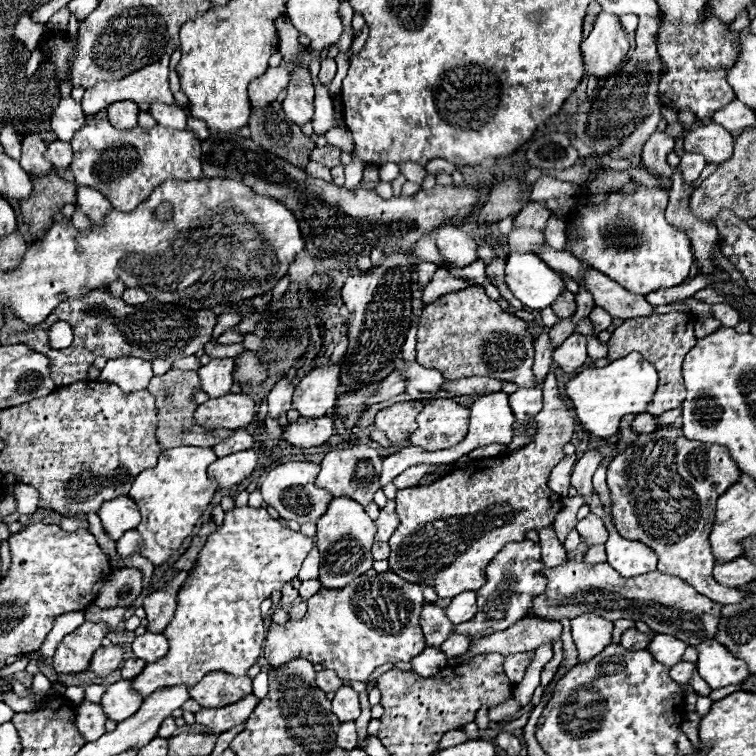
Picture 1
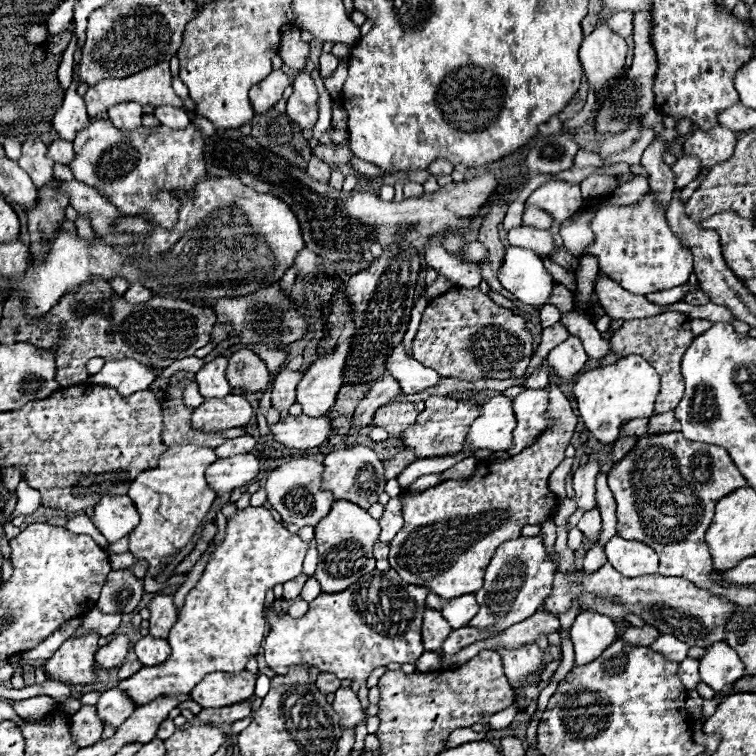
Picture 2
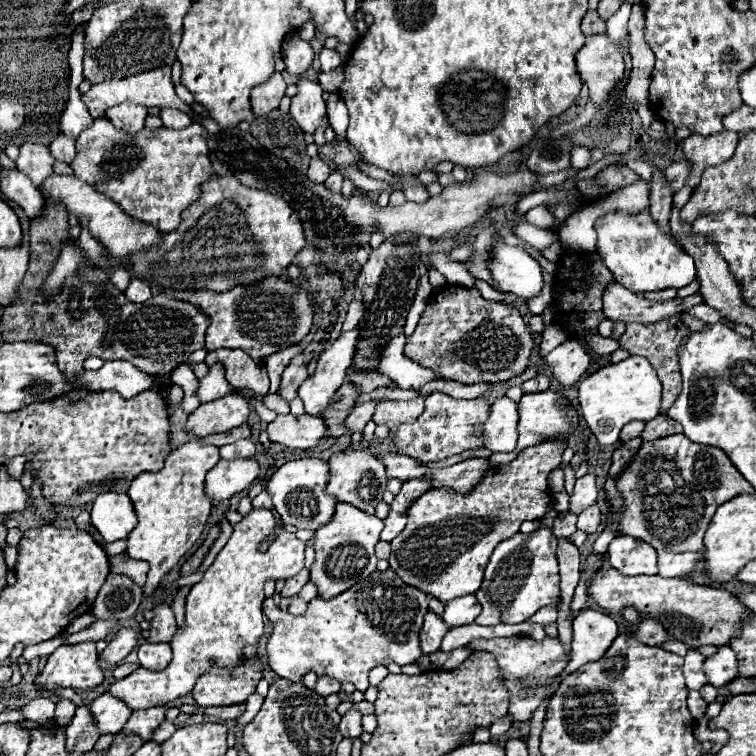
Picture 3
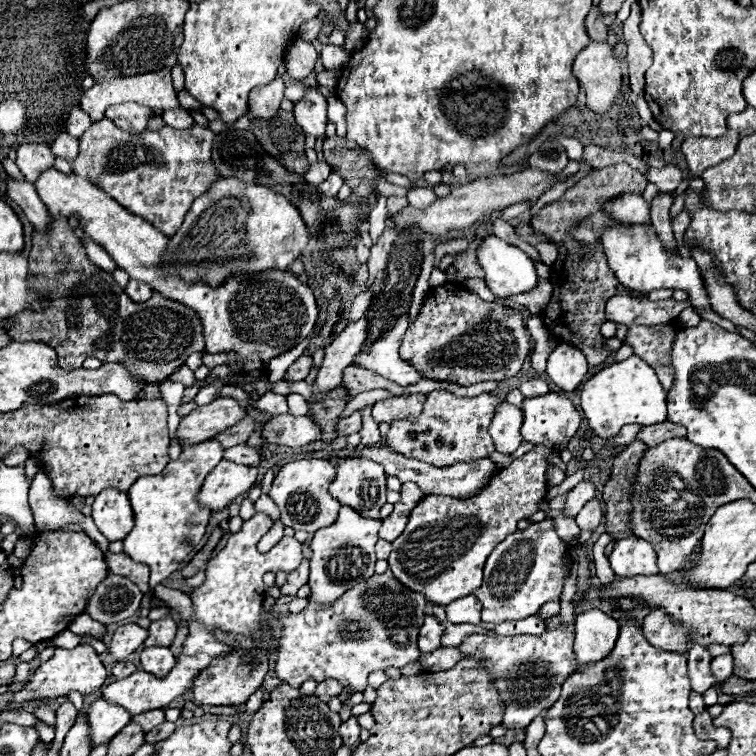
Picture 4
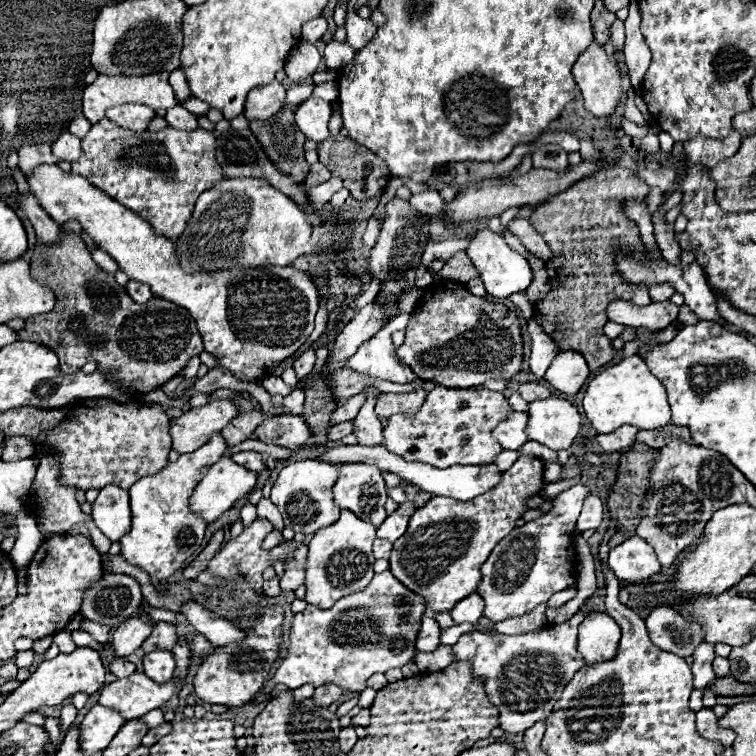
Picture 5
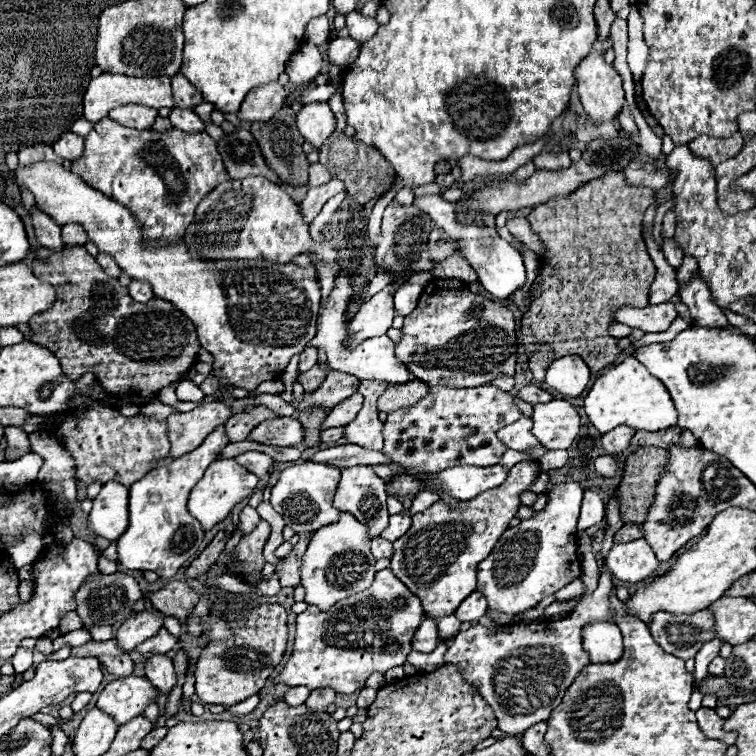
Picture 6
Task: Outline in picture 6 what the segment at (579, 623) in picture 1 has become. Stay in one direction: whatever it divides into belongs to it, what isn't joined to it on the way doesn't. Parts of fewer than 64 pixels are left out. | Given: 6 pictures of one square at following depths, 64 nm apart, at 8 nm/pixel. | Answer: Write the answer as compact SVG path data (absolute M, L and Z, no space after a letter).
M594 622L582 630L584 650L596 664L618 662L622 658L622 634L614 622Z

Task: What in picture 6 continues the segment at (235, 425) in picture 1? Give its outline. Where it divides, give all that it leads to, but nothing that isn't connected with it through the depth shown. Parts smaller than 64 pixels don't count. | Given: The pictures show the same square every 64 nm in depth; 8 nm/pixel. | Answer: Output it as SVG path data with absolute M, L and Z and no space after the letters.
M222 402L202 404L190 412L168 416L166 432L172 444L168 458L178 458L182 454L188 454L190 450L196 450L204 442L204 438L220 424L224 424L230 416L230 408Z

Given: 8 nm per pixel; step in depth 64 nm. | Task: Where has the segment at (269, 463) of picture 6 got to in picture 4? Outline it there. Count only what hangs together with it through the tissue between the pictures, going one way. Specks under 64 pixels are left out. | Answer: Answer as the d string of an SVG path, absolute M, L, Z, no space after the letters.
M238 444L238 446L232 446L232 448L226 448L224 450L224 458L226 460L232 460L232 462L242 462L244 466L258 466L260 464L260 454L258 450L254 450L252 446L246 446L246 444Z

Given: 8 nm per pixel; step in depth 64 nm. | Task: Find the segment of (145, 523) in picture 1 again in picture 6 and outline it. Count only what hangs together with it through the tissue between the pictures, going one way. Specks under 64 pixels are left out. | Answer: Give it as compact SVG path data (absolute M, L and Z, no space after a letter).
M218 426L218 430L214 430L212 434L208 434L208 438L202 442L202 446L198 446L196 450L192 450L190 454L184 454L176 460L172 460L168 466L156 468L152 472L148 472L144 478L140 478L138 482L134 482L130 486L130 524L128 530L116 540L118 546L118 562L128 568L128 570L152 570L156 572L160 578L172 578L176 576L178 568L198 552L204 532L200 522L188 514L186 502L188 502L188 494L190 490L198 484L198 480L204 476L204 470L218 458L218 452L228 444L230 440L226 438L226 430L224 426Z

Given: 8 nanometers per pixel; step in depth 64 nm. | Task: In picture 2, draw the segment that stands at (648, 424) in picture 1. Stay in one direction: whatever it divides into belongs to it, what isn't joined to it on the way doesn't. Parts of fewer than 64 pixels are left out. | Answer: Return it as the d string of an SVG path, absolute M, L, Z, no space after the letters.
M638 418L624 424L624 434L630 434L630 436L644 436L646 430L648 430L648 418Z

